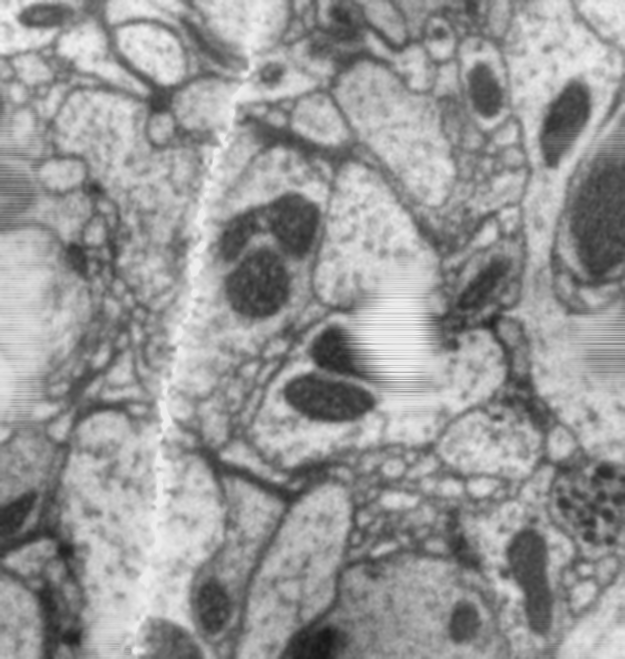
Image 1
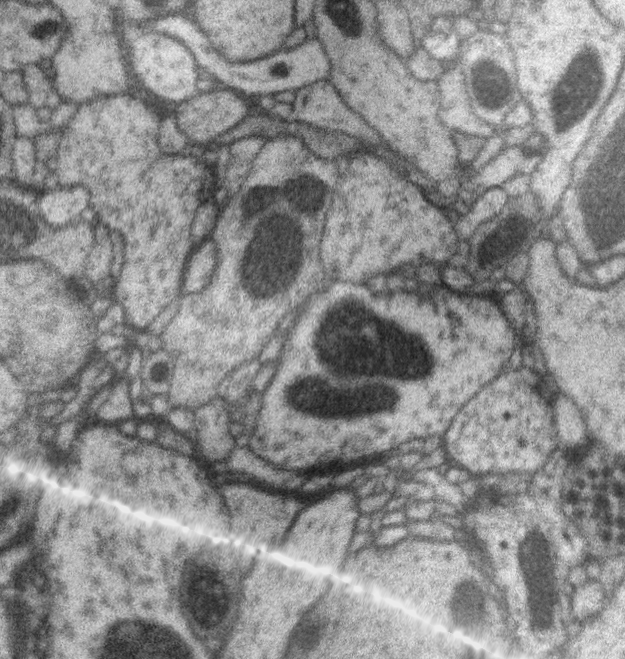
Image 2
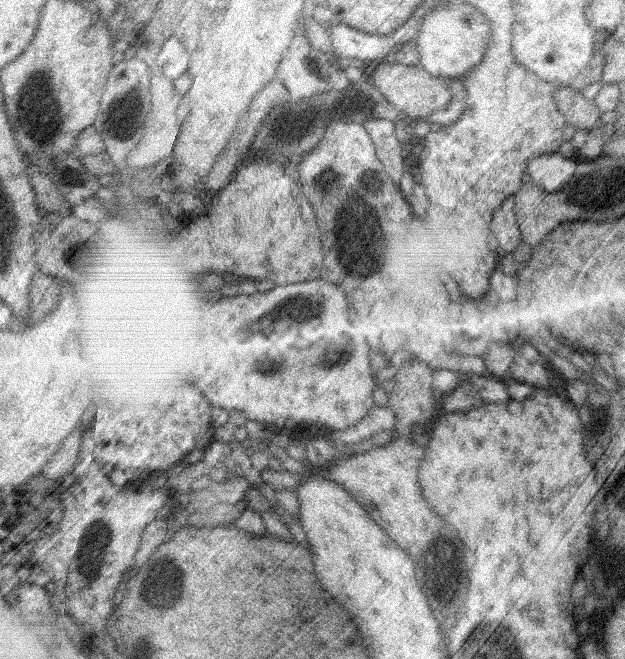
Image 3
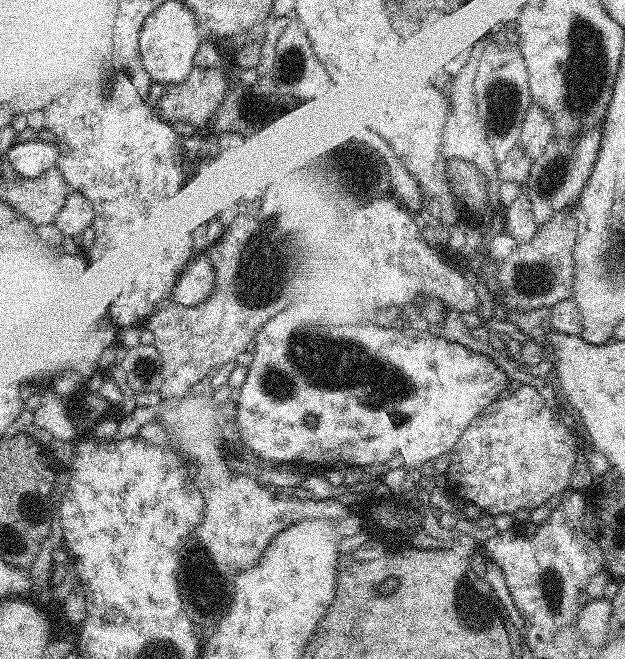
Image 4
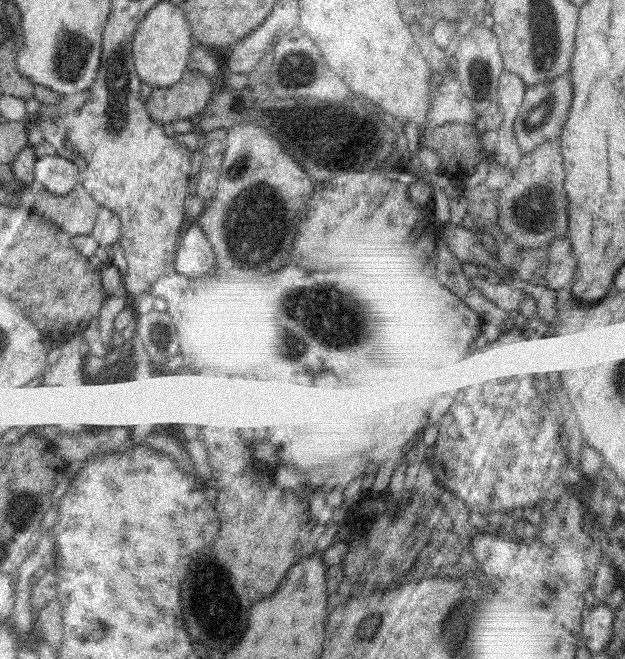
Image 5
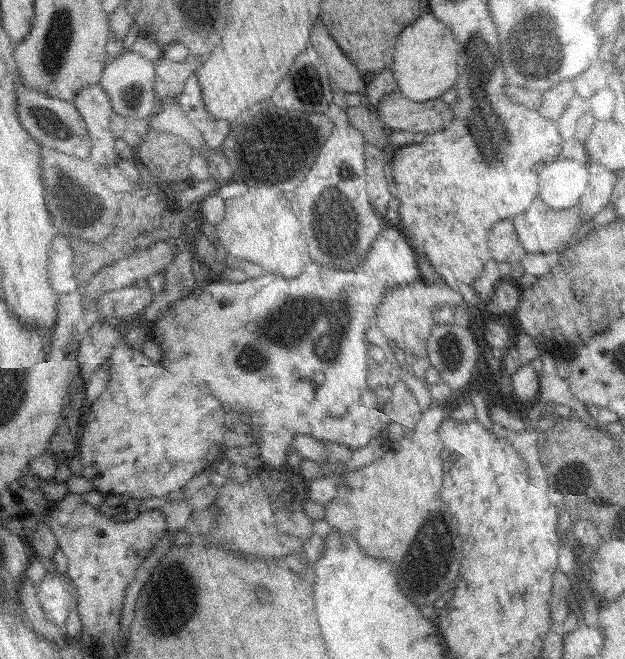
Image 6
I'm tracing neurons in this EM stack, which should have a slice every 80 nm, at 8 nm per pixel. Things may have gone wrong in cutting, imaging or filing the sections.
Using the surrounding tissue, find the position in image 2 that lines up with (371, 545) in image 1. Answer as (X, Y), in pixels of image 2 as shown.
(381, 530)

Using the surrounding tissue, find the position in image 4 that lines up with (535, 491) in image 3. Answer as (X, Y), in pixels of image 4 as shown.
(113, 514)

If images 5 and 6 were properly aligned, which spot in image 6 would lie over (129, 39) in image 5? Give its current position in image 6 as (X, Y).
(466, 45)

